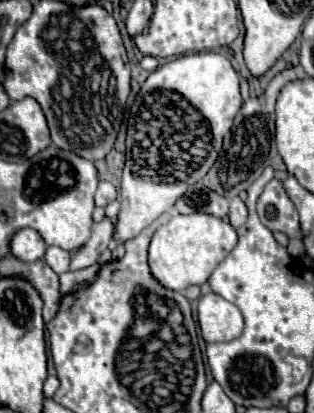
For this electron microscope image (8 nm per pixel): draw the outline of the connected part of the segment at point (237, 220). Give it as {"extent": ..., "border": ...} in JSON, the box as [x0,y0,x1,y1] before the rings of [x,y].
{"extent":[229,198,247,228],"border":[[[233,198],[231,200],[231,210],[229,210],[229,220],[233,228],[239,228],[247,222],[247,206],[241,198]]]}

